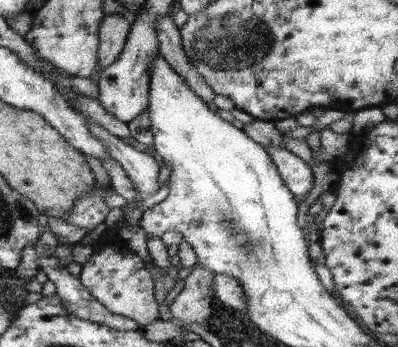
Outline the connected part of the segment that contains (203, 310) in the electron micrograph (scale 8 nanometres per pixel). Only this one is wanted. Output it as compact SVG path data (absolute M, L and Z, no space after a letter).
M197 263L192 266L191 274L185 278L185 288L173 300L170 312L174 316L172 322L185 330L185 324L190 322L204 322L213 310L213 272L206 266Z

